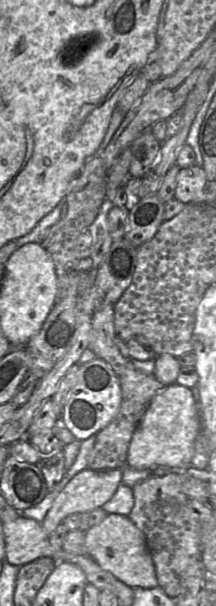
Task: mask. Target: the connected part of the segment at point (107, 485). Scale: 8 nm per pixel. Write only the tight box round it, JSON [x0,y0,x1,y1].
[41,469,122,534]

